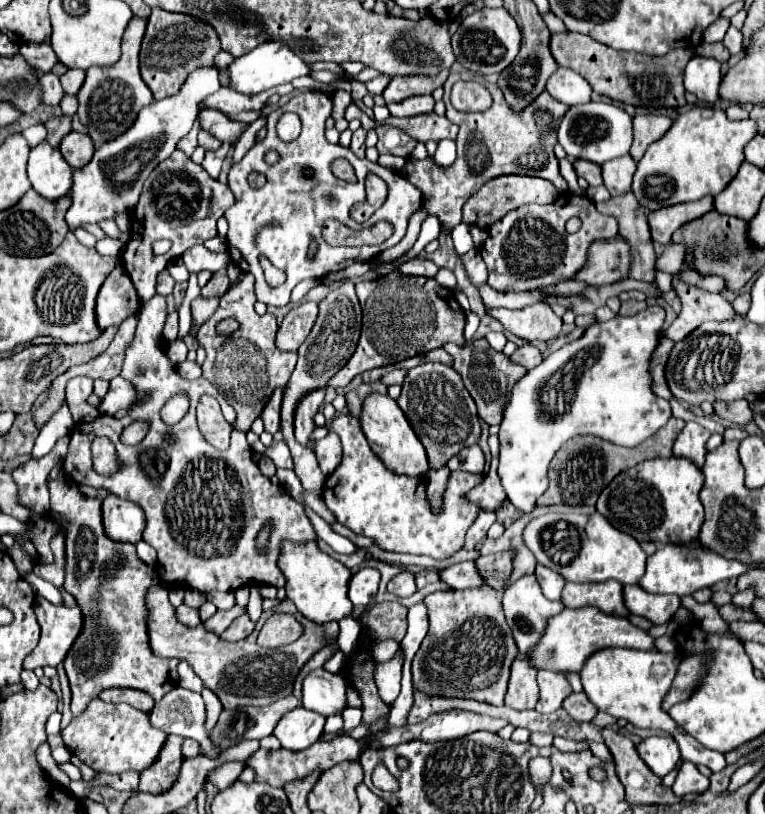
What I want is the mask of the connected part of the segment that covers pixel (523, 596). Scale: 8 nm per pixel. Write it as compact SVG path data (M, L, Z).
M524 575L504 589L506 623L512 629L520 655L526 655L528 647L540 639L544 619L560 613L562 609L564 605L560 601L550 601L542 595L534 575Z

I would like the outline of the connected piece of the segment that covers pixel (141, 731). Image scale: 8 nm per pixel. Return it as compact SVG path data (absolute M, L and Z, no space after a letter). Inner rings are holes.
M92 699L92 703L88 703L82 711L82 716L72 717L70 725L62 729L62 739L70 753L78 755L84 765L94 771L116 775L124 771L144 771L144 767L152 765L166 735L150 725L146 713L140 713L130 705L114 705L104 703L102 699Z

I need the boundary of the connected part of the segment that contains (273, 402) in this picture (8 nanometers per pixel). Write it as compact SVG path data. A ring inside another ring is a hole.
M276 389L270 397L270 401L266 403L264 407L264 413L260 413L262 421L264 421L264 431L268 433L276 433L280 427L278 427L278 421L280 421L280 401L282 401L282 389Z

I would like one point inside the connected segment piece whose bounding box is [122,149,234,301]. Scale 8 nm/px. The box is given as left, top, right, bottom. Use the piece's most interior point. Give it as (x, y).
(180, 201)

